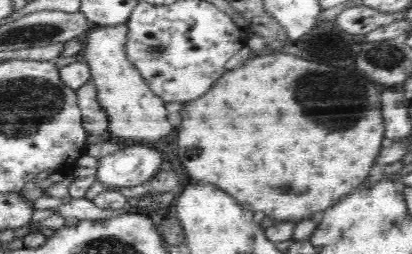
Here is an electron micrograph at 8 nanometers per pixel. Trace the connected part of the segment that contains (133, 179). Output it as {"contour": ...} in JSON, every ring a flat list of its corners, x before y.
{"contour":[[145,143,125,144,122,151,98,161,97,181,106,187,136,187,161,171,164,153]]}

